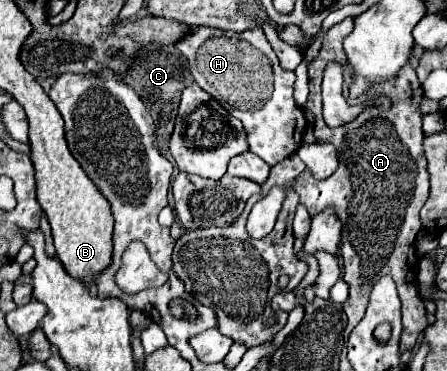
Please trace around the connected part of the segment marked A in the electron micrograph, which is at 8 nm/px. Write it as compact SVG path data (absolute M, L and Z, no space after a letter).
M345 18L337 26L331 26L323 34L319 56L307 64L309 70L309 100L305 104L305 112L315 116L315 138L317 142L329 142L335 146L339 154L339 168L325 180L313 178L311 170L303 170L295 180L295 190L301 198L301 204L309 210L309 216L323 212L333 206L333 212L343 222L343 240L341 240L341 256L343 256L343 280L349 284L351 294L343 304L349 324L345 328L345 338L359 324L365 314L367 300L371 294L371 286L383 274L393 276L397 284L397 292L401 298L403 312L403 334L401 334L401 354L411 350L417 344L419 334L427 326L425 306L417 294L417 254L415 254L415 236L421 230L419 210L429 196L429 172L427 158L423 152L423 132L421 132L421 110L419 104L423 100L421 84L415 76L411 64L407 64L395 82L386 82L374 86L367 93L355 99L347 98L348 104L365 105L366 101L383 95L391 98L389 110L380 110L369 106L363 110L353 122L343 124L339 128L325 126L321 118L321 80L329 62L343 65L344 94L348 95L349 84L353 80L353 72L347 65L346 54L343 54L343 38L353 30L353 18Z

